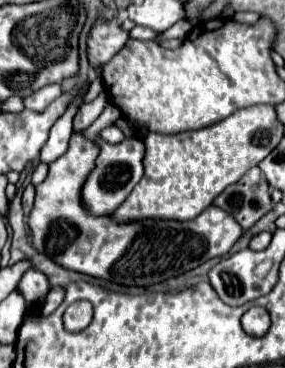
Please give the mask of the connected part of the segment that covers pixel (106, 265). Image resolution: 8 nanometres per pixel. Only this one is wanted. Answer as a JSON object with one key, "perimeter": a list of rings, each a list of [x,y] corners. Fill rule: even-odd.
{"perimeter":[[[74,133],[70,139],[68,151],[54,163],[50,163],[48,177],[36,187],[36,201],[28,221],[34,235],[34,247],[40,253],[46,253],[48,257],[52,257],[58,265],[66,269],[86,273],[98,279],[106,279],[106,281],[116,281],[122,285],[154,285],[154,283],[172,279],[180,275],[182,271],[190,271],[198,267],[200,255],[202,255],[202,263],[206,263],[208,259],[226,255],[244,233],[238,221],[234,221],[234,217],[230,217],[226,211],[218,209],[216,205],[210,205],[196,219],[190,219],[190,221],[140,219],[140,221],[118,223],[114,221],[114,217],[90,217],[90,213],[82,209],[82,185],[86,183],[90,169],[94,169],[94,161],[96,161],[96,145],[86,143],[80,133]]]}

